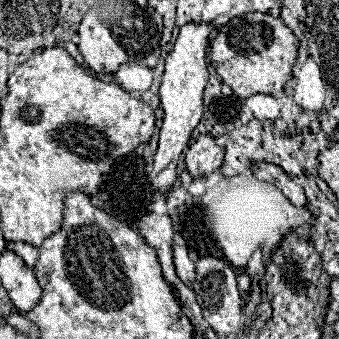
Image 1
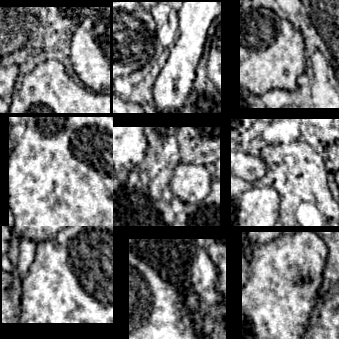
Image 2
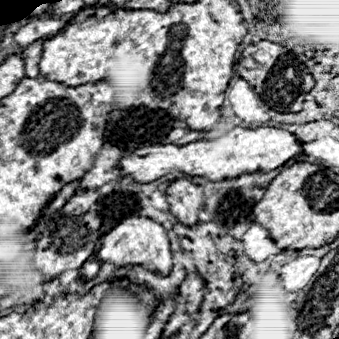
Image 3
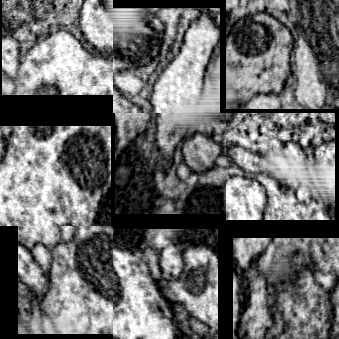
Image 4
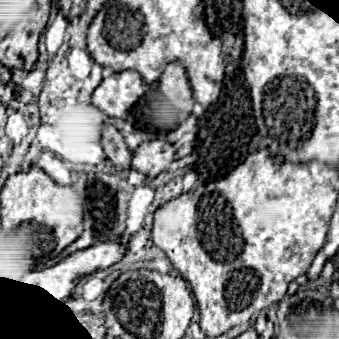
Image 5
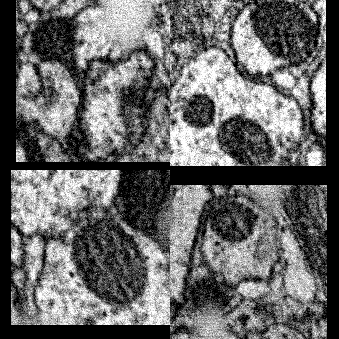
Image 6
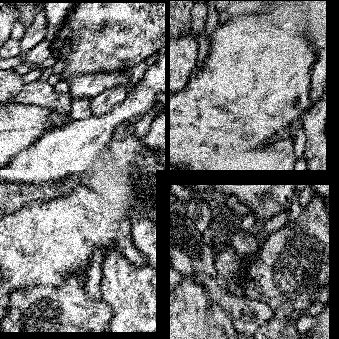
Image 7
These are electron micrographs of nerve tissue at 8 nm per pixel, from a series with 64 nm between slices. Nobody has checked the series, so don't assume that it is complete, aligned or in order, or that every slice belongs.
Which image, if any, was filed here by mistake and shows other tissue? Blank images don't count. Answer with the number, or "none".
7

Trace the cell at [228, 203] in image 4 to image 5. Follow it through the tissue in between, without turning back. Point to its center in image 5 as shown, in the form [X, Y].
[111, 97]

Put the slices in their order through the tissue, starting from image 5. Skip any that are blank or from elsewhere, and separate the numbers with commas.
5, 2, 6, 4, 1, 3

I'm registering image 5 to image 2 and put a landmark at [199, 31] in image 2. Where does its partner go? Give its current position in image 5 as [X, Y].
[61, 268]

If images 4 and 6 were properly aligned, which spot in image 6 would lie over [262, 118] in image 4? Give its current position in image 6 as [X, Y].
[258, 307]

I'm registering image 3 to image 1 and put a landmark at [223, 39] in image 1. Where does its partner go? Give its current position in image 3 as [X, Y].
[309, 172]

